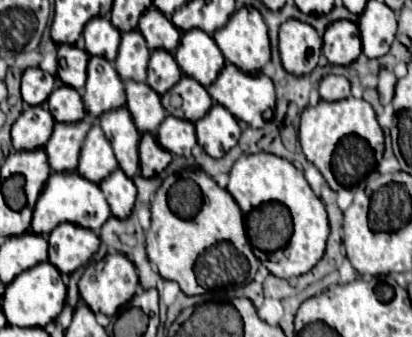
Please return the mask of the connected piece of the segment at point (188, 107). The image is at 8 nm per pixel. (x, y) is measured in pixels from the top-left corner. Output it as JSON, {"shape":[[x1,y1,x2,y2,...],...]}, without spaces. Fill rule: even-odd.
{"shape":[[182,76,178,84,174,84,164,96,162,96,162,104,166,106,168,114,176,114,180,118,186,118,190,122,196,122,200,120,202,116,206,116,206,112,212,108,214,100,212,96,208,94,208,90,198,82,194,80,192,76],[172,94,178,94,182,98,182,104,180,106,172,106,170,104,170,96]]}

